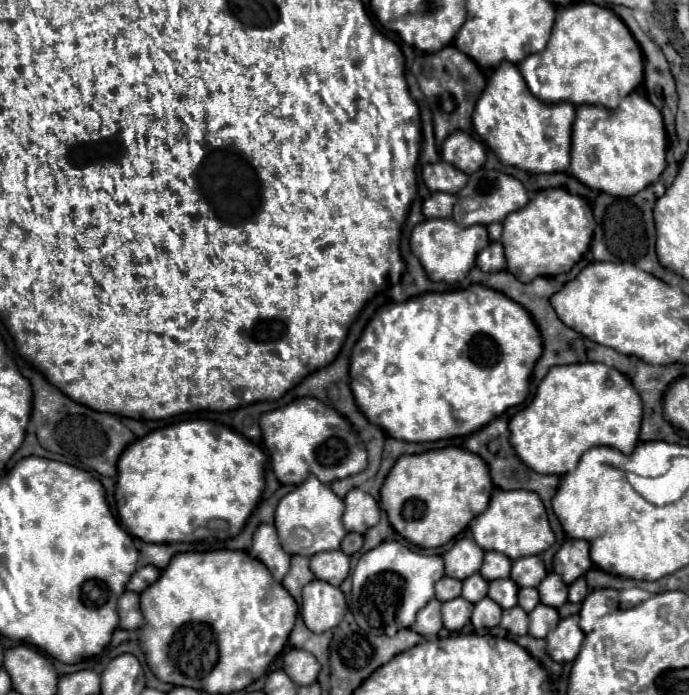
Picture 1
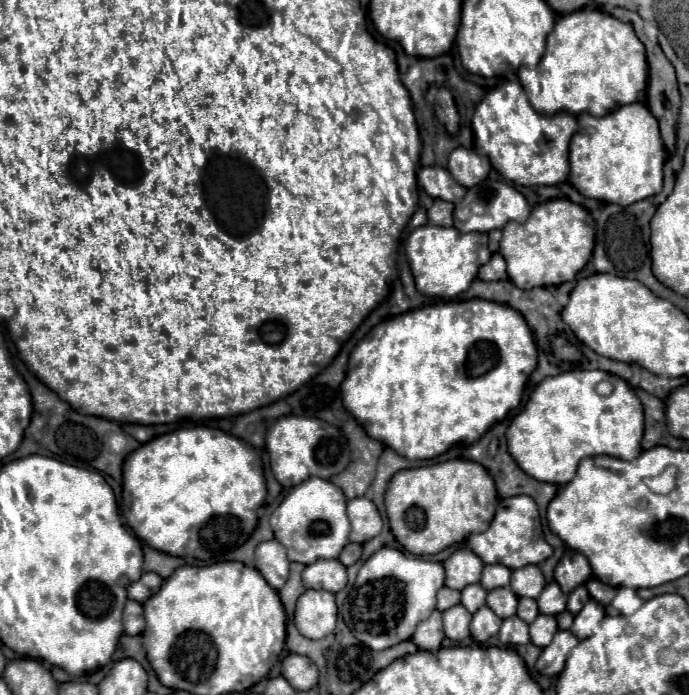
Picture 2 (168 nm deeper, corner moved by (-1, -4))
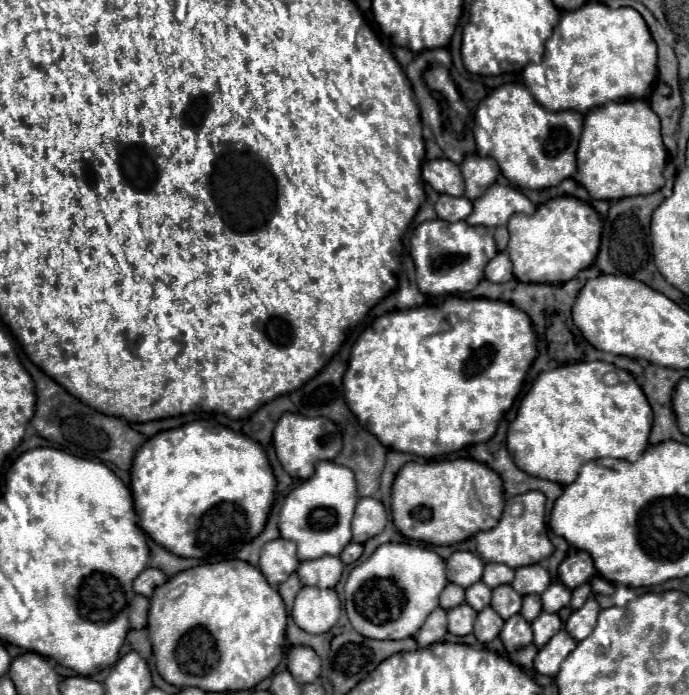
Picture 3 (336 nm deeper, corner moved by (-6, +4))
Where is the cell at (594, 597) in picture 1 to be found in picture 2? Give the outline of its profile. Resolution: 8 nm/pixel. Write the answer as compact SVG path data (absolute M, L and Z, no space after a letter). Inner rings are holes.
M588 600L588 604L584 604L584 608L574 616L574 624L570 632L578 640L584 640L598 628L602 618L604 618L604 606L596 600Z

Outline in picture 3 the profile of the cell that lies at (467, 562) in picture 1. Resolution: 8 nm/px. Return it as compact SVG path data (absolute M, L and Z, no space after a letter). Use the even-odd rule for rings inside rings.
M457 550L447 558L449 582L461 584L463 588L469 588L469 584L475 584L477 580L481 580L483 568L485 568L485 562L473 552Z

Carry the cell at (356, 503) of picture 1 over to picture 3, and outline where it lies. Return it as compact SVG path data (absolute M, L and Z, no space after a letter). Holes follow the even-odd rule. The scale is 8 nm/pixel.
M359 498L355 508L355 518L351 524L353 542L367 542L369 538L383 532L387 522L385 506L377 498Z

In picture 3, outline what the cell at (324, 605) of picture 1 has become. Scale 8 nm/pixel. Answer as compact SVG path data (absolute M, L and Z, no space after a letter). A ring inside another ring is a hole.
M303 586L295 598L293 620L299 628L311 634L331 630L341 614L341 602L335 590L321 590L315 586Z

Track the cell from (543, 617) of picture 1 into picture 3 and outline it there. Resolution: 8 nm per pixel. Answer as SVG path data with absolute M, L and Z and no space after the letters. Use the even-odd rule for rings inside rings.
M541 612L541 614L531 622L531 626L533 626L533 634L535 634L533 642L535 642L535 646L539 646L539 648L541 648L543 644L547 644L547 642L563 628L559 616L557 616L557 614L549 614L549 612Z

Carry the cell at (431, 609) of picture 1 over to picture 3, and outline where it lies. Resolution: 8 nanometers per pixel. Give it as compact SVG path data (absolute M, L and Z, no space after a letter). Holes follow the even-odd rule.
M435 608L427 616L425 624L421 626L421 630L415 636L415 640L417 640L417 644L421 648L427 648L427 646L443 640L443 636L447 634L447 620L445 620L445 616L447 616L447 612L443 608Z

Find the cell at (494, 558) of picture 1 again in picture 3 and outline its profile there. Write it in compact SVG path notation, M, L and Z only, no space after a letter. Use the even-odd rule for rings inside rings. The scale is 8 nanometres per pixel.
M485 564L483 572L483 582L489 584L489 588L497 588L501 584L511 584L513 582L513 568L505 564Z

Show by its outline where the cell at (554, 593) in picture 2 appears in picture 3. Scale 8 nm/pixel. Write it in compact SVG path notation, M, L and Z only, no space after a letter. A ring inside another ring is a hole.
M551 584L551 586L541 594L543 610L545 610L545 612L559 612L561 608L569 606L569 598L571 598L571 590L569 590L569 588L565 588L563 584Z

